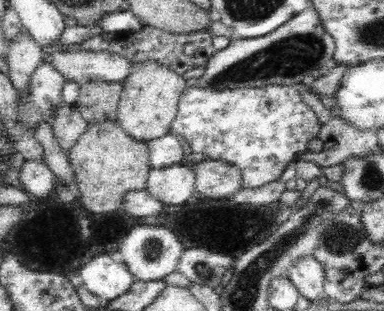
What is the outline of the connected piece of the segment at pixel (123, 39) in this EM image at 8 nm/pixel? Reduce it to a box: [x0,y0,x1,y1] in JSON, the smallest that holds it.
[79,26,216,76]

